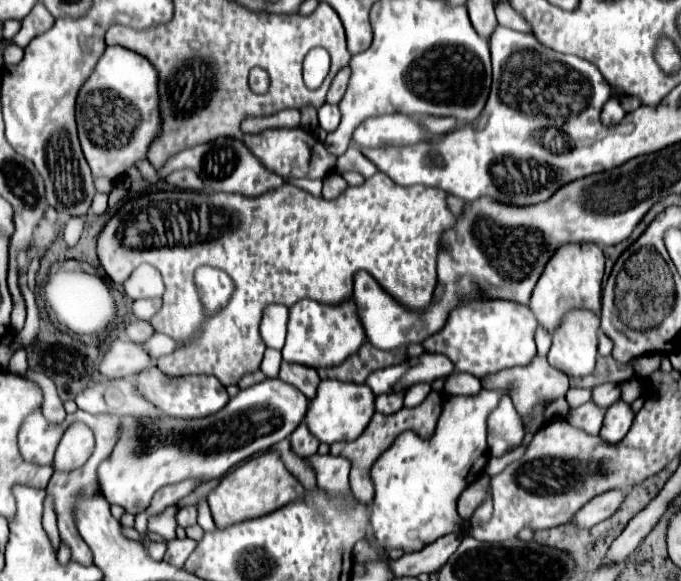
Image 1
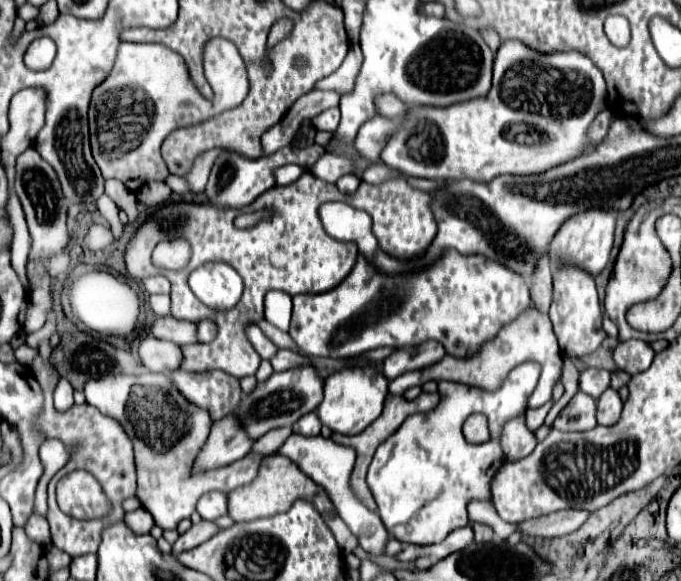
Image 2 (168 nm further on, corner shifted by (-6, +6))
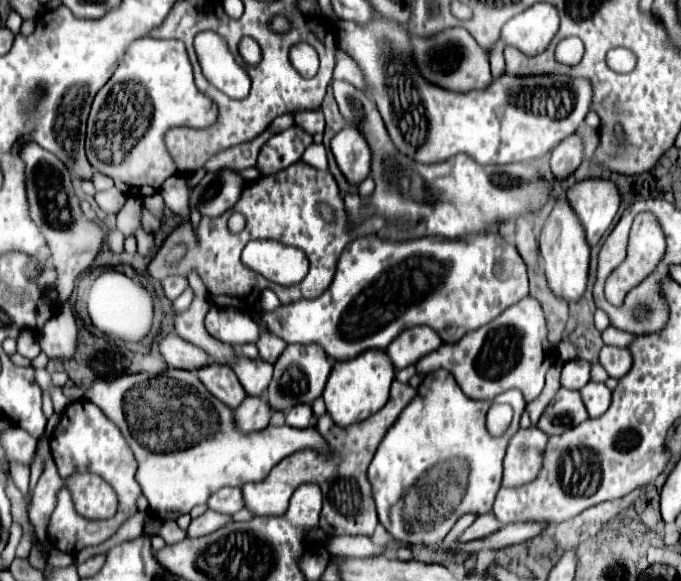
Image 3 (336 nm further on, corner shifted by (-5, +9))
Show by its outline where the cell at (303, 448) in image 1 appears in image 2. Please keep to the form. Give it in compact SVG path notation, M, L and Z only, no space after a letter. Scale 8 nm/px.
M311 412L311 414L303 416L303 418L299 418L299 422L295 422L295 426L293 426L293 432L301 434L301 436L319 436L321 422L319 422L317 414Z

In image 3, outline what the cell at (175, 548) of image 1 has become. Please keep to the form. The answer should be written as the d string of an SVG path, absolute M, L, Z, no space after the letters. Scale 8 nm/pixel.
M206 511L204 515L200 515L198 519L192 519L190 527L188 527L188 535L190 537L200 537L200 535L208 535L220 527L224 527L226 523L230 523L232 517L230 515L222 515L218 511Z

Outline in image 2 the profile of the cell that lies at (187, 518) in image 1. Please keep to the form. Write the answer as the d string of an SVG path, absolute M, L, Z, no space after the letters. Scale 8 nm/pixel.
M209 492L197 502L197 512L203 520L215 520L227 514L227 496L223 492Z

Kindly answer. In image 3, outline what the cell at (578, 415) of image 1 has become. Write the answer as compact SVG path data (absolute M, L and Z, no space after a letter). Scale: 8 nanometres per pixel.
M558 389L536 425L546 435L560 435L566 427L576 427L586 419L588 411L580 399L580 393L570 389Z

